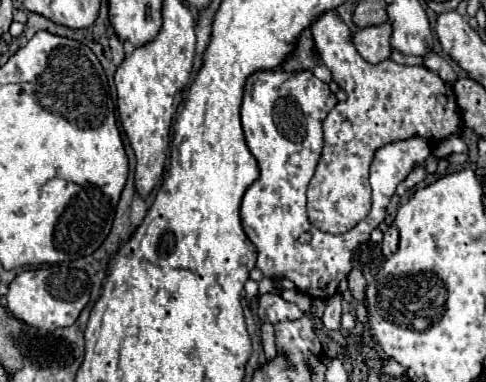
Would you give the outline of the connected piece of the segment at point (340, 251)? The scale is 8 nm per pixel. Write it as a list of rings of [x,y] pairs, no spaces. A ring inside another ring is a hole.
[[[261,70],[255,72],[247,78],[245,84],[245,96],[243,96],[243,106],[241,106],[241,122],[243,122],[243,132],[247,146],[251,154],[255,156],[261,176],[249,186],[249,190],[243,196],[241,202],[241,224],[249,240],[257,248],[257,268],[263,272],[265,278],[277,280],[277,278],[287,278],[295,284],[297,290],[305,292],[311,298],[321,298],[327,300],[337,292],[337,286],[341,280],[347,278],[351,270],[351,254],[359,242],[367,242],[369,234],[383,222],[385,218],[385,208],[395,194],[395,188],[409,176],[409,172],[415,168],[417,162],[425,162],[427,156],[431,154],[429,142],[423,138],[409,138],[409,142],[395,142],[389,146],[383,146],[377,150],[373,164],[371,164],[371,190],[373,190],[373,206],[369,216],[359,222],[353,230],[333,236],[325,234],[317,228],[311,226],[305,210],[305,190],[309,186],[309,180],[315,174],[317,162],[321,158],[321,148],[323,148],[323,132],[321,132],[321,122],[325,120],[327,112],[337,104],[335,94],[329,90],[325,82],[313,76],[313,72],[283,72],[283,70]],[[303,232],[309,232],[313,238],[309,244],[301,244],[299,236]]]

